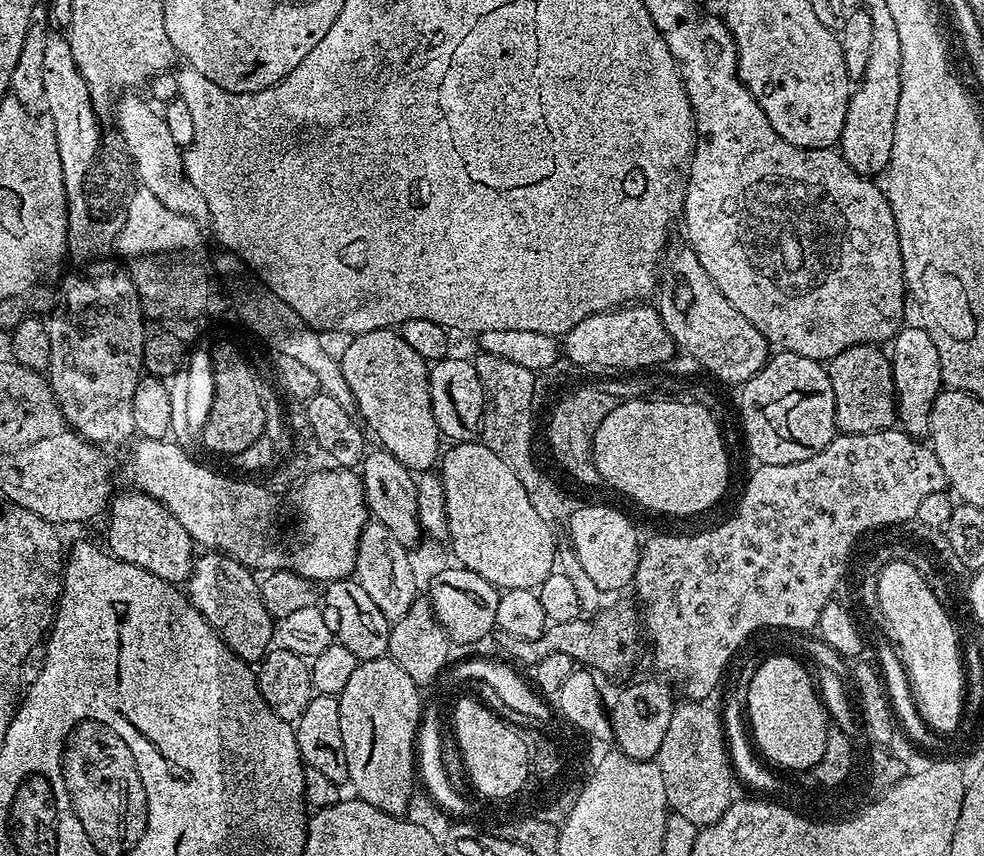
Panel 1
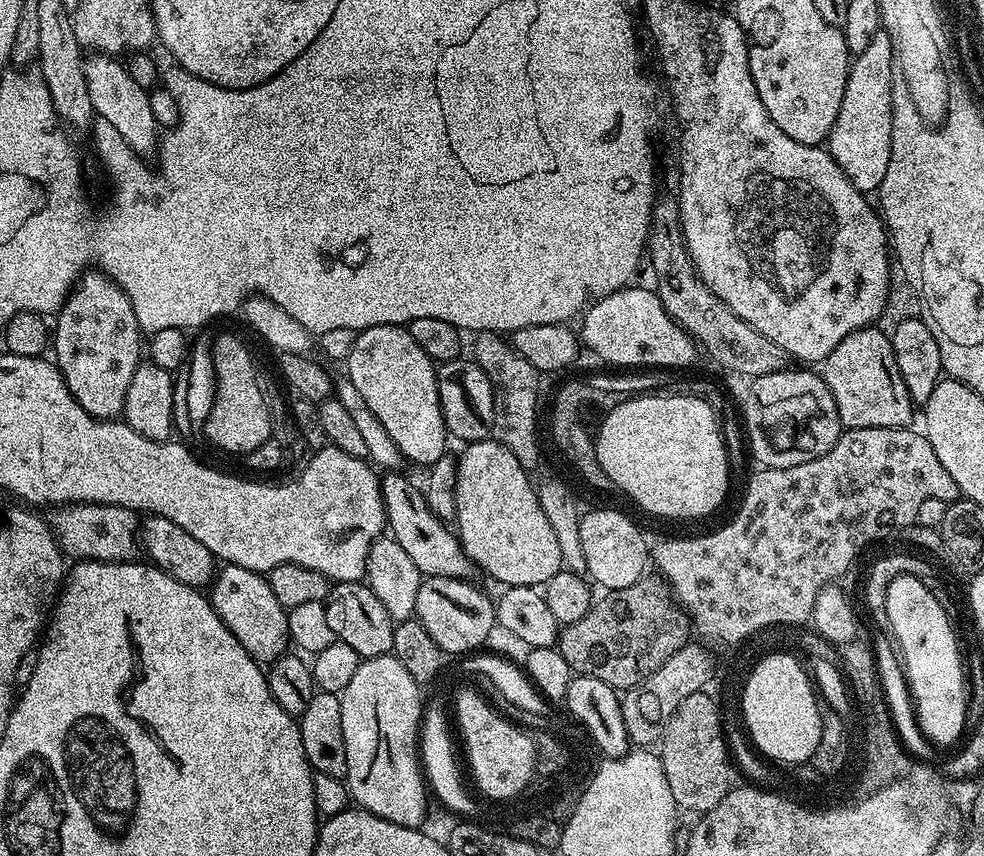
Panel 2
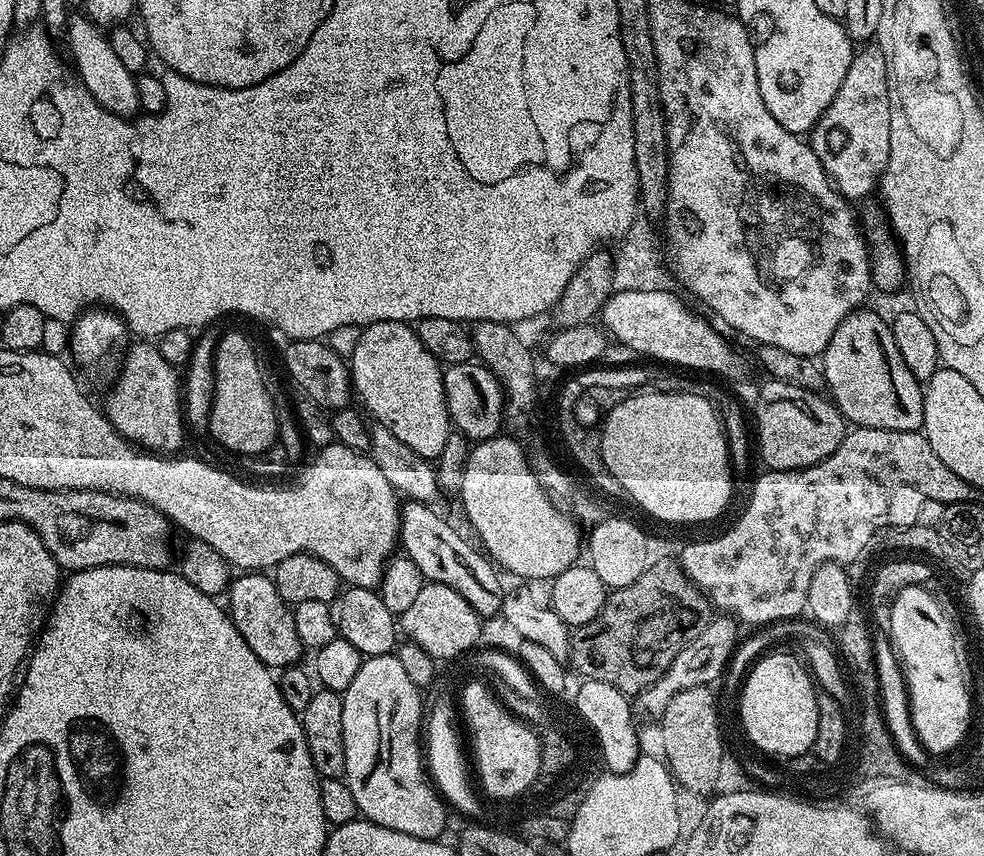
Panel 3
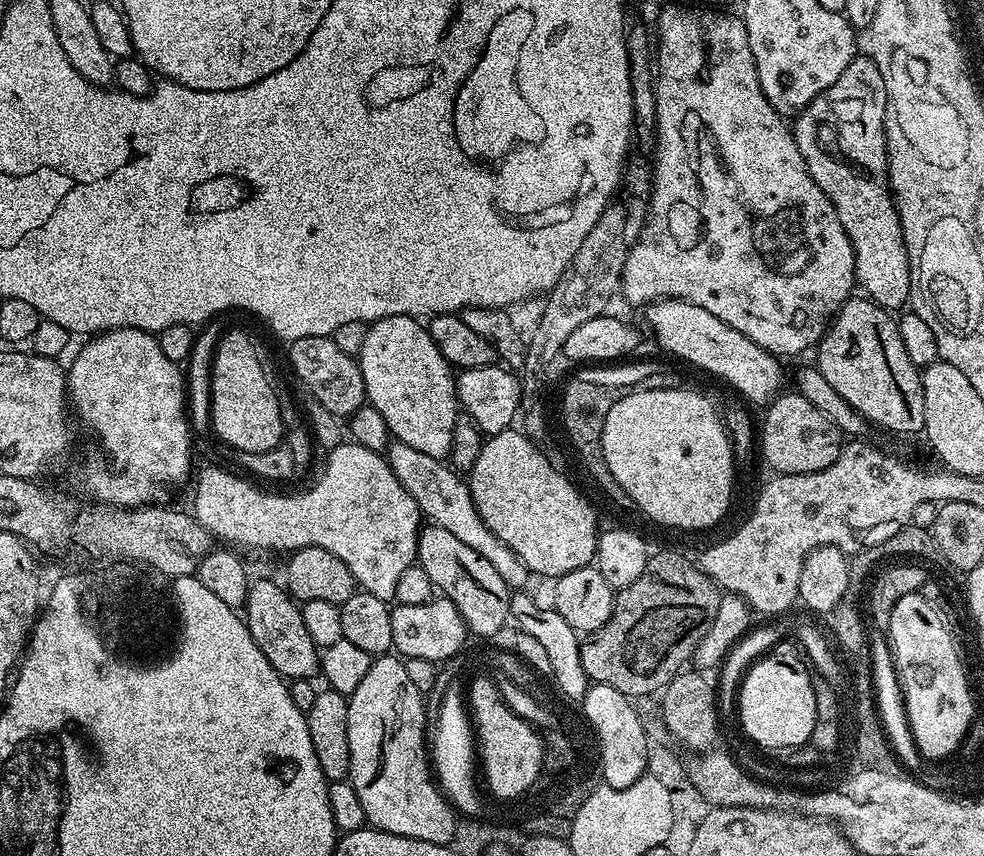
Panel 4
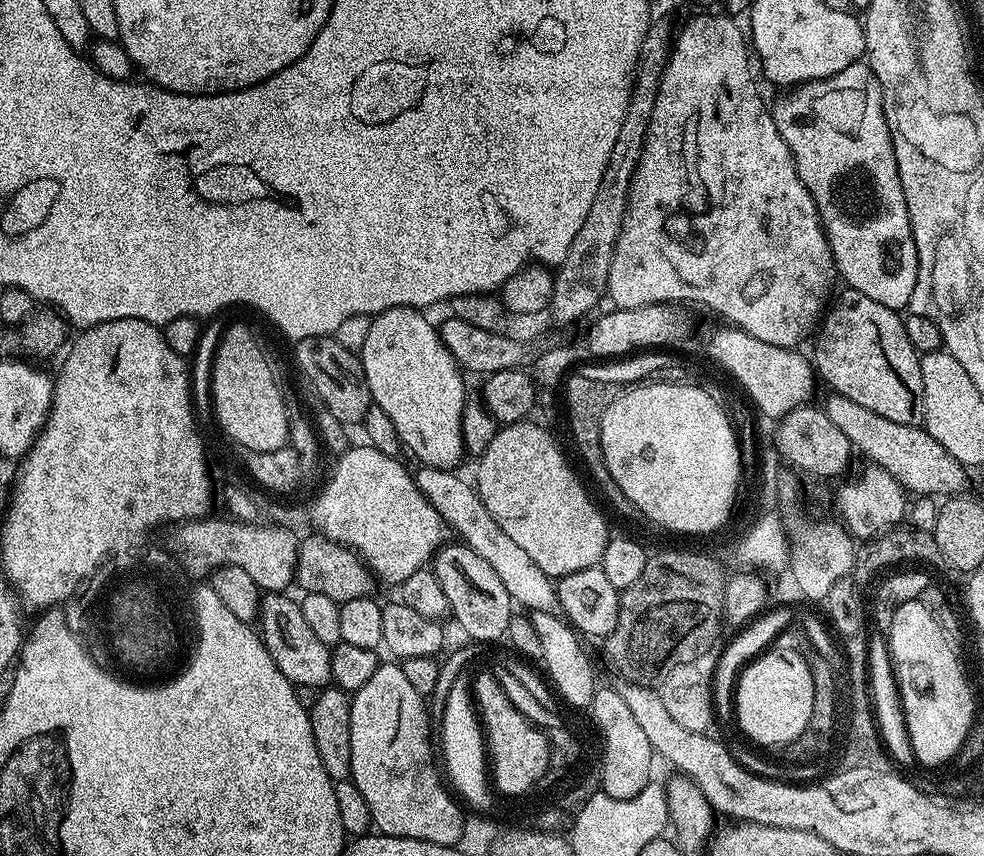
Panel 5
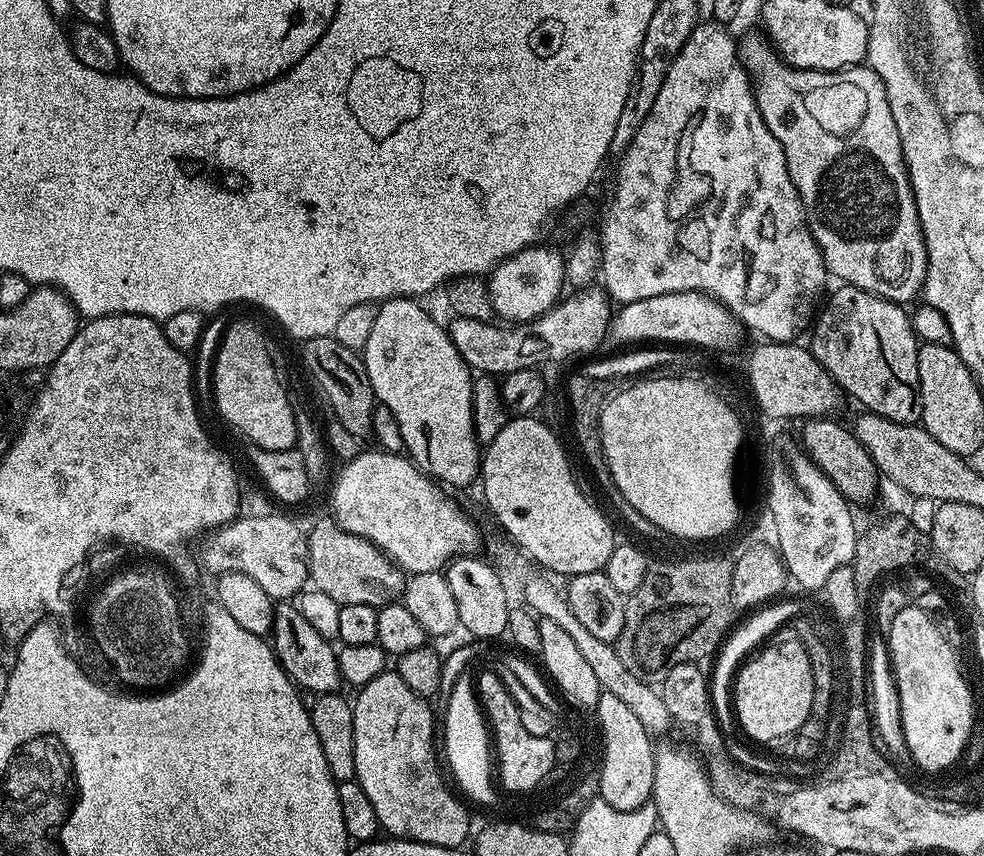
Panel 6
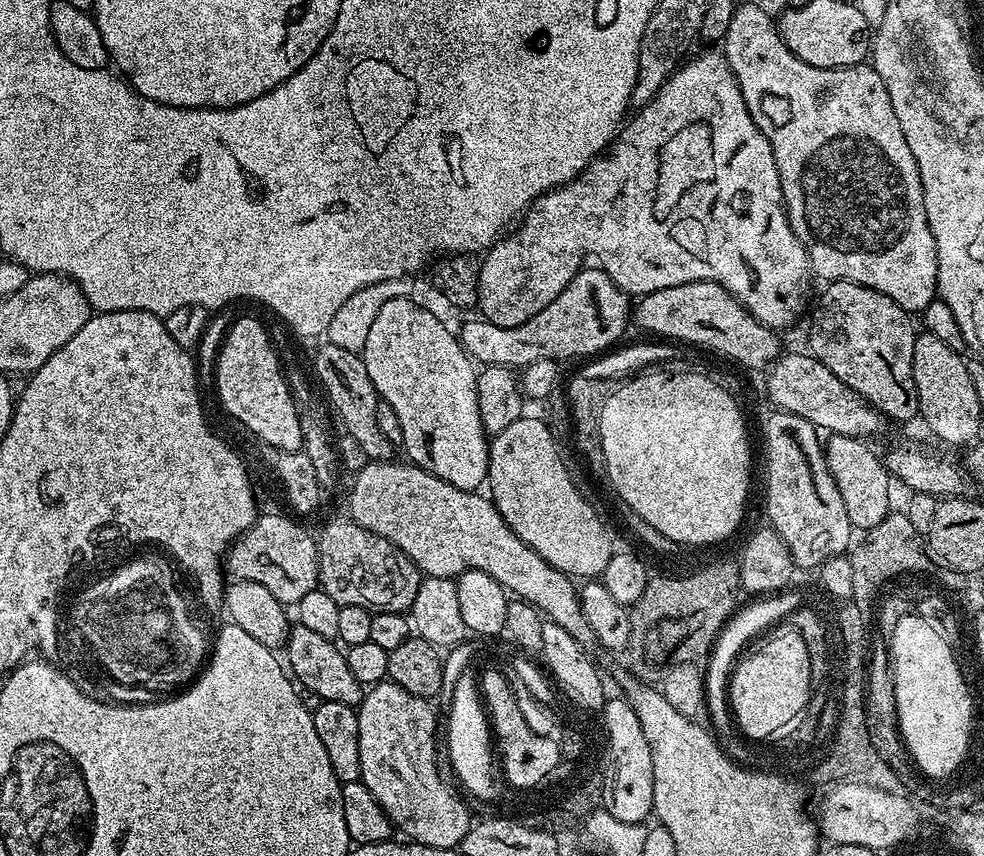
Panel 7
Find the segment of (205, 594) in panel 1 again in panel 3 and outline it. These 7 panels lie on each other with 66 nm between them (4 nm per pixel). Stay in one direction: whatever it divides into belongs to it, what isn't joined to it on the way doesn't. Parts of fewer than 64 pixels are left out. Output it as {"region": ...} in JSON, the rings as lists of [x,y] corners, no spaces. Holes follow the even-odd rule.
{"region":[[[248,570],[240,577],[233,579],[228,585],[226,593],[227,611],[232,617],[238,634],[258,654],[258,658],[268,668],[285,670],[299,665],[302,645],[298,638],[298,630],[294,630],[292,608],[284,601],[282,594],[278,594],[276,581],[271,575],[260,570]]]}

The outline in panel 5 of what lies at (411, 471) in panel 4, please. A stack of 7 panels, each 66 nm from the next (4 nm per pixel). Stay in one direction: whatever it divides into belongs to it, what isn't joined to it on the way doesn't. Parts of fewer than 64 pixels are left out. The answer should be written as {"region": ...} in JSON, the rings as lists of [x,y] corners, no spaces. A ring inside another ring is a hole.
{"region":[[[421,467],[415,473],[416,484],[422,490],[422,494],[434,506],[434,510],[438,510],[438,514],[442,514],[445,524],[453,533],[457,532],[459,539],[467,548],[474,550],[474,554],[478,554],[478,558],[483,558],[486,562],[490,562],[494,574],[498,574],[498,578],[502,581],[502,586],[506,586],[506,594],[510,594],[513,605],[520,604],[529,613],[533,612],[554,612],[561,611],[560,599],[556,593],[556,585],[553,577],[548,576],[542,566],[538,566],[538,562],[534,562],[534,558],[530,558],[530,554],[526,554],[526,550],[522,550],[522,546],[518,546],[518,542],[513,542],[510,534],[506,534],[506,530],[502,530],[502,526],[498,526],[498,522],[494,522],[494,514],[490,514],[490,510],[486,510],[486,506],[482,502],[480,493],[476,491],[471,483],[468,484],[462,477],[456,476],[455,471],[446,468],[429,468]]]}

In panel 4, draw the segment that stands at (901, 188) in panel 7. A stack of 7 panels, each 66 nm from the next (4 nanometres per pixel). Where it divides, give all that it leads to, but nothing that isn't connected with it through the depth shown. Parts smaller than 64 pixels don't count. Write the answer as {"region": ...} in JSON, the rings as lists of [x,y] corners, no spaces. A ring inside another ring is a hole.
{"region":[[[860,54],[852,59],[850,66],[842,70],[838,82],[834,82],[822,94],[818,94],[805,104],[795,117],[790,131],[796,140],[798,150],[804,159],[810,178],[830,198],[842,222],[842,230],[852,243],[856,284],[864,287],[863,295],[875,304],[889,310],[903,309],[908,304],[910,294],[910,262],[906,254],[906,242],[902,238],[900,215],[892,190],[888,186],[888,147],[884,133],[884,107],[886,106],[886,86],[882,74],[878,74],[876,64],[867,55]]]}

